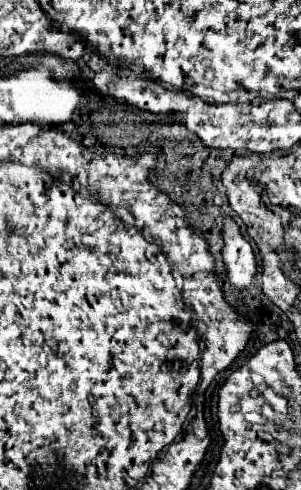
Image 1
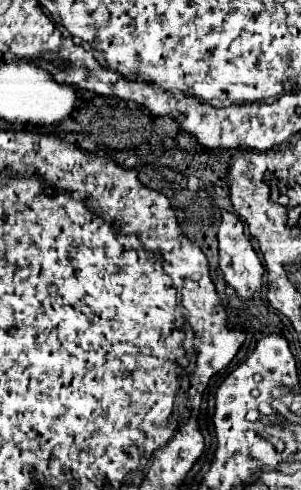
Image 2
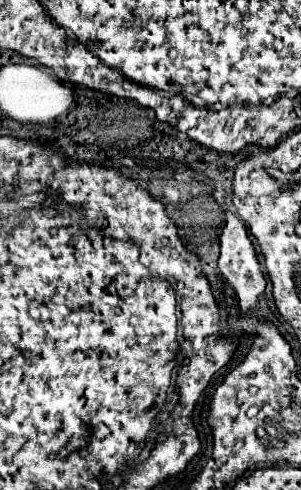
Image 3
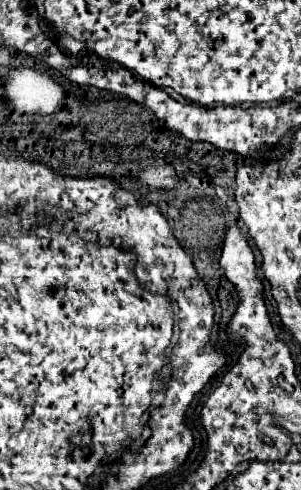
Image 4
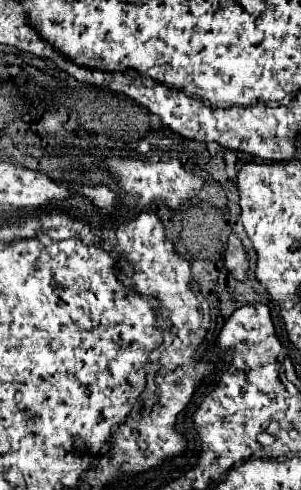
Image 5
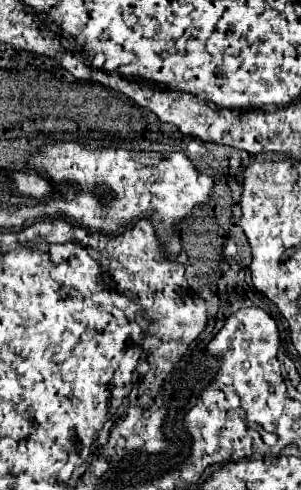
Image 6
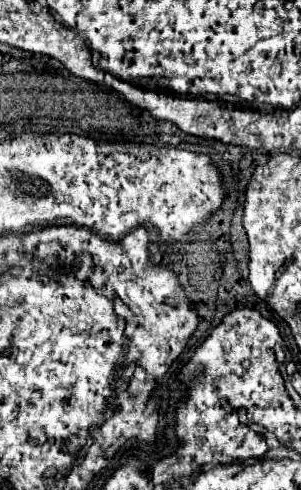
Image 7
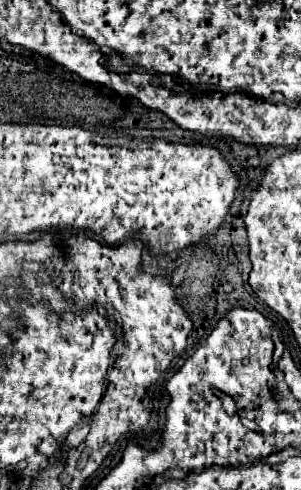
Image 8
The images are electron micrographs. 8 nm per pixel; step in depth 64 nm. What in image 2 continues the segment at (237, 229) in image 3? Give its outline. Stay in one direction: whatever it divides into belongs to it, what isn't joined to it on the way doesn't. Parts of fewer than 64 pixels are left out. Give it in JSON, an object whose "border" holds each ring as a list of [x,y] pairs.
{"border":[[[222,212],[222,224],[218,230],[220,242],[220,270],[226,282],[240,294],[252,296],[262,286],[264,268],[252,248],[252,242],[244,234],[242,222],[232,212]]]}

